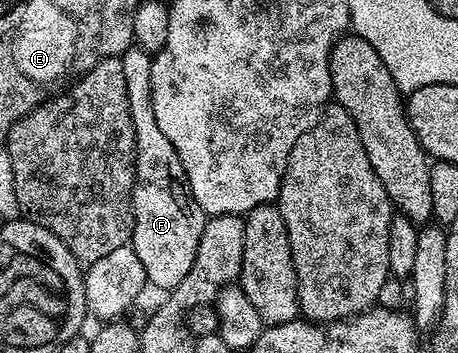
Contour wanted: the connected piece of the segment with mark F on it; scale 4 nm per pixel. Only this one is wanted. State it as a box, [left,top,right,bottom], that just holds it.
[121,46,209,290]

